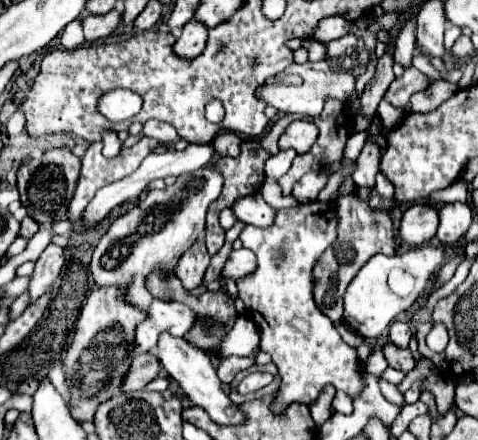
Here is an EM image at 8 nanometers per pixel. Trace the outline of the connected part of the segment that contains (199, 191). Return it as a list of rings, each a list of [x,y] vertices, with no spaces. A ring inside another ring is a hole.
[[[203,167],[195,173],[187,173],[187,175],[179,175],[175,185],[161,189],[151,189],[131,211],[127,211],[125,215],[117,217],[111,227],[107,229],[107,233],[101,237],[101,241],[97,243],[97,247],[93,249],[93,259],[91,259],[91,277],[93,283],[97,287],[119,287],[121,295],[127,303],[133,303],[133,307],[149,313],[149,305],[155,299],[149,289],[147,289],[147,279],[153,271],[159,269],[161,279],[165,279],[169,273],[173,273],[179,257],[197,241],[197,237],[205,231],[205,213],[207,207],[211,205],[211,201],[215,201],[221,195],[221,187],[223,187],[223,177],[217,169]]]

